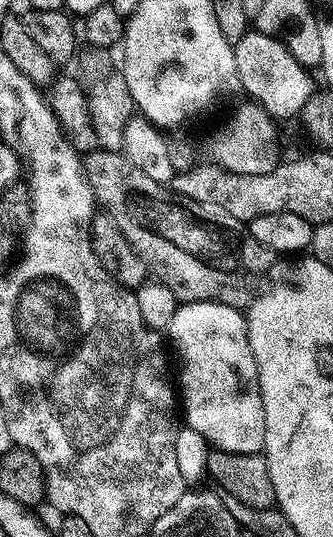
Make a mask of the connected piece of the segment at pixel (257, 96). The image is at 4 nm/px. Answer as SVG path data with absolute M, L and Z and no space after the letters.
M248 29L241 40L233 43L235 51L235 74L237 82L243 85L246 97L252 102L258 102L272 118L282 120L298 115L299 110L309 100L313 93L311 78L305 67L290 54L287 47L277 38L268 34L260 34L258 30Z

